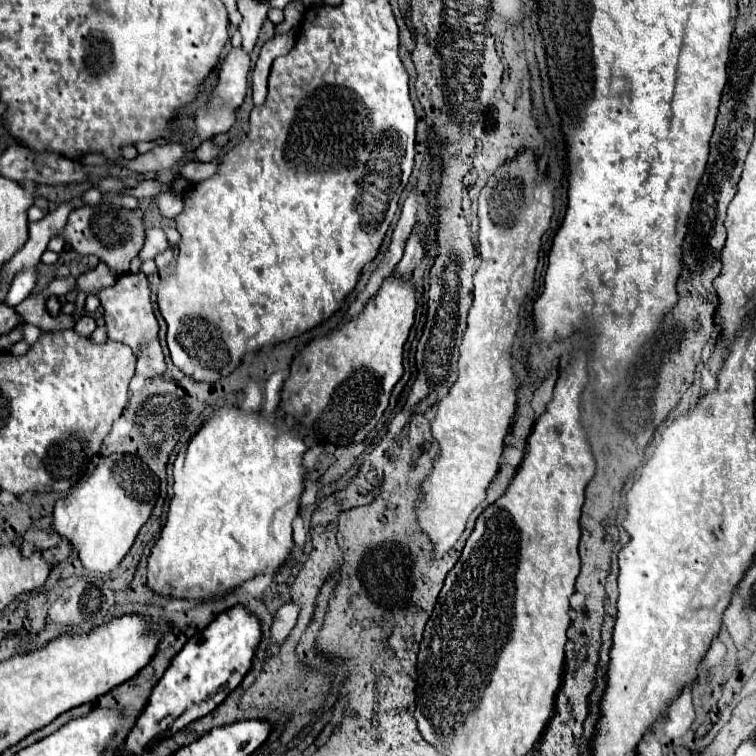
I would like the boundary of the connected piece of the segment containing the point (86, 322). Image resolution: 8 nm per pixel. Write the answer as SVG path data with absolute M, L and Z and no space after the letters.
M85 315L75 324L74 330L82 336L90 336L96 327L95 320L91 316Z

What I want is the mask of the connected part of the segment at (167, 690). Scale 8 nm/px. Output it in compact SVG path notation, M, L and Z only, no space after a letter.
M241 604L219 614L203 632L195 634L173 658L159 684L153 688L149 706L145 706L123 750L139 754L139 750L143 750L143 746L149 744L155 736L167 738L179 732L189 722L215 710L251 670L251 662L261 642L261 634L263 632L259 618Z

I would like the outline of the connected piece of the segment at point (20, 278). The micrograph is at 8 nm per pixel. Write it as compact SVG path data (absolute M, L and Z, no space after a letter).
M37 266L33 268L25 268L17 273L11 284L11 294L7 294L7 304L9 306L17 306L19 302L23 302L31 290L35 288L37 282Z

